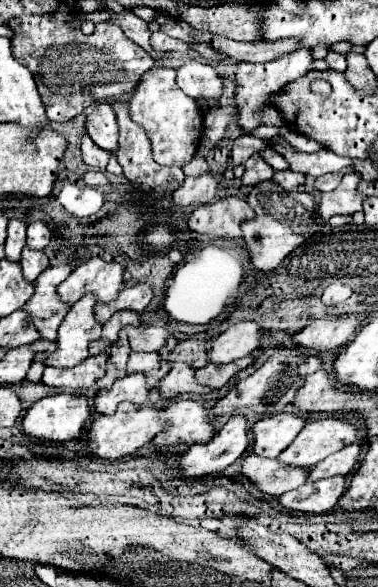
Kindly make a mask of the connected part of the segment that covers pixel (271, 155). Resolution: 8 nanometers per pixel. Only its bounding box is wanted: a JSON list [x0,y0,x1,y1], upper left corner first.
[261,146,289,170]

